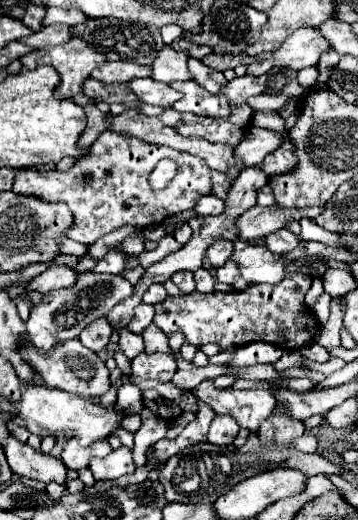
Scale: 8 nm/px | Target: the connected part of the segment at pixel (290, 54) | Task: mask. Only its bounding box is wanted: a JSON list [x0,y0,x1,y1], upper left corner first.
[266,29,330,71]

